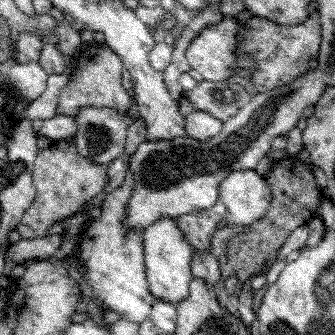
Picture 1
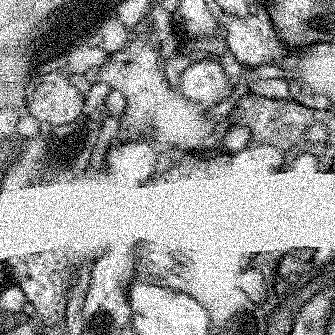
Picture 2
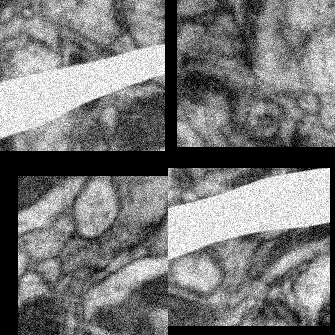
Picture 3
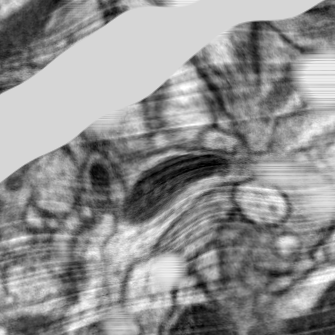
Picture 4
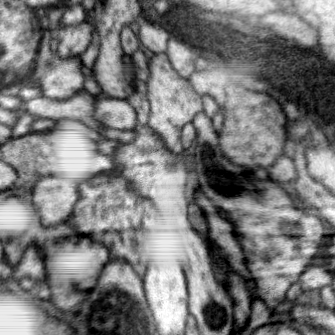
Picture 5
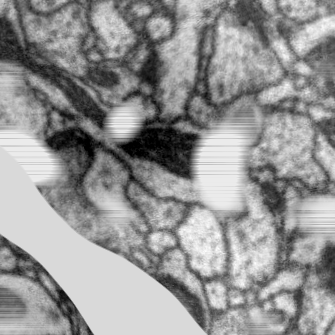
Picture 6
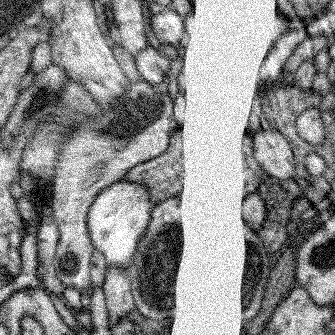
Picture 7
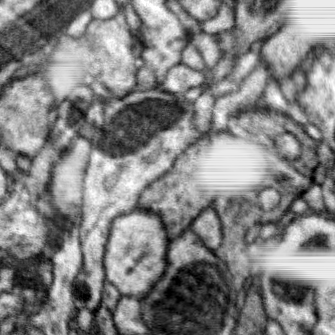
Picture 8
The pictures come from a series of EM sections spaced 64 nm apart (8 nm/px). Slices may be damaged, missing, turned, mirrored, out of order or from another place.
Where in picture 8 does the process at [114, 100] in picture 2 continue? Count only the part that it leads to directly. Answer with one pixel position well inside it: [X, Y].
[94, 114]

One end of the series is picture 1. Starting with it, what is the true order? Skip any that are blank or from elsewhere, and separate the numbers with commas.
1, 6, 3, 4, 8, 7, 5, 2

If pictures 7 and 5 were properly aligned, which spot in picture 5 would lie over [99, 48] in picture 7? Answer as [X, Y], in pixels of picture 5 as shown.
[156, 97]

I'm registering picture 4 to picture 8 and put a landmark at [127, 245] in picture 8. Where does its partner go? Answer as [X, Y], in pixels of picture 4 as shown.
[144, 286]

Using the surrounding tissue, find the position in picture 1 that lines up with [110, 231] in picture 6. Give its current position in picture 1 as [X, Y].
[251, 251]

